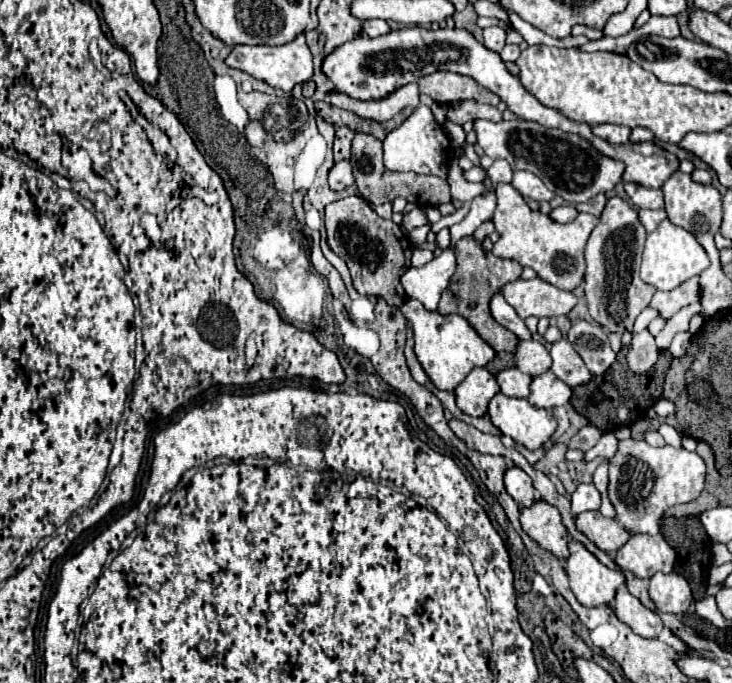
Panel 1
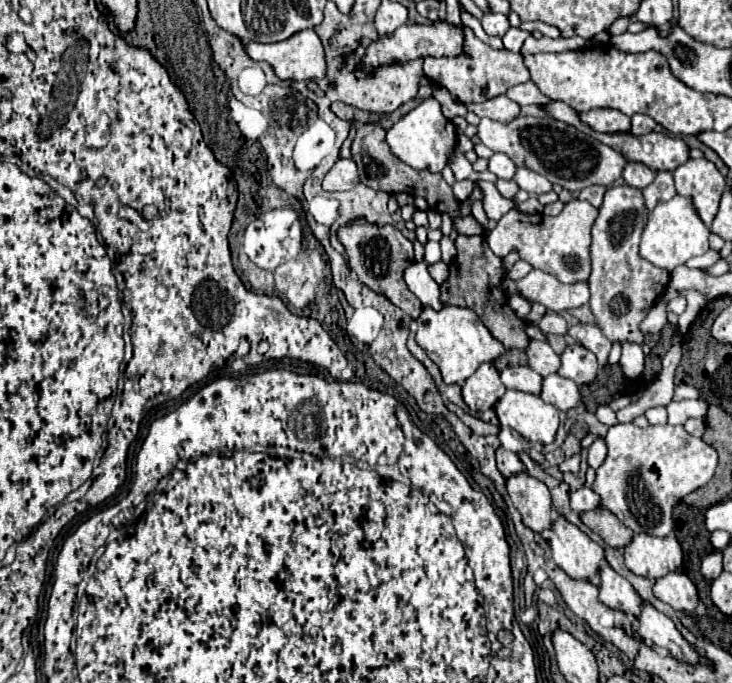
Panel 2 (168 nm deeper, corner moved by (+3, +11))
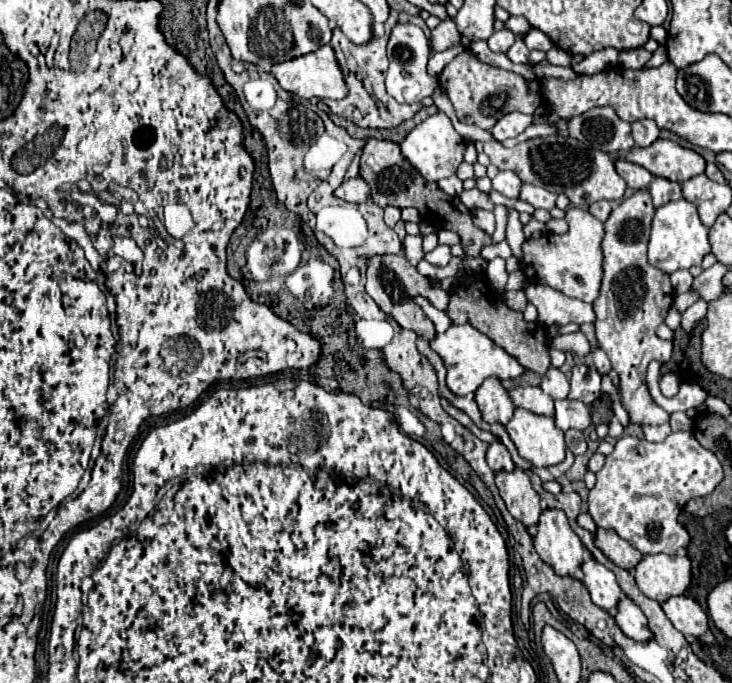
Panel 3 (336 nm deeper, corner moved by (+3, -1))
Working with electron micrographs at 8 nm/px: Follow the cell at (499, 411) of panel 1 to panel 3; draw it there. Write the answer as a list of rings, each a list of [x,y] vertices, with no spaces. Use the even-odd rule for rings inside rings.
[[[516,408],[506,432],[518,448],[518,454],[534,466],[554,466],[566,456],[564,432],[548,416],[538,416]]]

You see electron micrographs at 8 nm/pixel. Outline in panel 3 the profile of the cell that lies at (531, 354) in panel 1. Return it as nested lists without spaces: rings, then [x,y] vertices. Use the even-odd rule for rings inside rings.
[[[550,368],[542,376],[542,386],[540,388],[544,390],[544,394],[552,396],[554,400],[564,400],[564,398],[568,398],[570,382],[568,382],[568,378],[558,368]]]

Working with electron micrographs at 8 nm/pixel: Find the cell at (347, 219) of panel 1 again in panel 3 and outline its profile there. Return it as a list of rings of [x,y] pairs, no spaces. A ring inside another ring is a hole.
[[[374,256],[374,260],[370,260],[370,268],[366,272],[366,292],[374,298],[374,302],[388,314],[392,316],[402,328],[406,330],[414,330],[418,336],[422,336],[424,340],[432,340],[436,336],[434,324],[430,318],[426,318],[426,314],[422,312],[422,308],[414,302],[416,296],[424,296],[432,302],[434,308],[438,310],[446,310],[448,302],[450,302],[450,294],[444,292],[442,288],[430,284],[430,280],[422,274],[418,274],[418,270],[414,266],[410,266],[410,262],[404,256]]]

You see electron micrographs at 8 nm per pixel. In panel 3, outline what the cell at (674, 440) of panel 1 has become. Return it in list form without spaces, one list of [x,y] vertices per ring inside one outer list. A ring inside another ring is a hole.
[[[660,424],[660,426],[644,426],[644,436],[648,442],[662,442],[668,434],[670,434],[670,426],[668,424]]]

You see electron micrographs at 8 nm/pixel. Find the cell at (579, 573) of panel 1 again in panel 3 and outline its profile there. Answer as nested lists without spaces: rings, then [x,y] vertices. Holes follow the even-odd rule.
[[[558,508],[542,510],[532,542],[538,556],[550,564],[558,576],[572,576],[586,556],[584,544],[570,528],[566,514]]]

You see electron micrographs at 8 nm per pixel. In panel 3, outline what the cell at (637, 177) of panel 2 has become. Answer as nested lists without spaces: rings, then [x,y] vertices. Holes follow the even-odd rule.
[[[614,158],[614,168],[616,172],[626,180],[626,184],[632,188],[632,190],[642,190],[642,188],[648,188],[648,184],[652,182],[652,174],[638,166],[638,164],[632,164],[628,160],[622,160],[622,158]]]

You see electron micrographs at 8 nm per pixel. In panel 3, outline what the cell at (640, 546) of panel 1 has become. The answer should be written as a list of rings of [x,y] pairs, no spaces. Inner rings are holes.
[[[650,554],[636,566],[636,584],[644,596],[660,604],[672,596],[682,596],[690,586],[692,570],[686,556]]]

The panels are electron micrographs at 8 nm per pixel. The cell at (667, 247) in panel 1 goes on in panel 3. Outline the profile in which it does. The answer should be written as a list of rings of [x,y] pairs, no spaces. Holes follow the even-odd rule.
[[[682,198],[676,202],[668,202],[656,210],[656,216],[652,222],[650,246],[648,246],[650,264],[654,264],[666,274],[672,274],[680,268],[690,268],[694,264],[700,264],[708,252],[710,252],[708,228],[700,222],[698,210],[692,202]]]

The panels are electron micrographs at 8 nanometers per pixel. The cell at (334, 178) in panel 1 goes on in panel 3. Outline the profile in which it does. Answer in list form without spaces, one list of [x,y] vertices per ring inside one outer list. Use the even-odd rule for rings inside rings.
[[[350,178],[334,194],[346,202],[356,202],[356,204],[368,202],[370,200],[370,186],[362,178]]]

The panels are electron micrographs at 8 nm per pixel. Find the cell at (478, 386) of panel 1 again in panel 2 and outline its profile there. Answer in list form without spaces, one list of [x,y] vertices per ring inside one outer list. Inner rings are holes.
[[[490,362],[480,364],[478,370],[462,384],[462,398],[472,412],[492,408],[504,392],[506,388],[500,382],[500,374]]]

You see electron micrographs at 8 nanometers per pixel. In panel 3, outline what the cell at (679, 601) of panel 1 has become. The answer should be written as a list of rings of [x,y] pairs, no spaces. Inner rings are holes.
[[[674,596],[662,604],[662,610],[670,618],[676,630],[680,630],[684,636],[700,638],[708,632],[708,616],[698,606],[696,600],[688,596]]]

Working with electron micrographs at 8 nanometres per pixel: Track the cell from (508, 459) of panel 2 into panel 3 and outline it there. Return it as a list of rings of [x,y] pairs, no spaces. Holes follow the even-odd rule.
[[[496,438],[490,446],[488,446],[488,452],[486,452],[486,462],[488,466],[498,472],[498,470],[514,470],[514,462],[506,450],[506,446]]]

